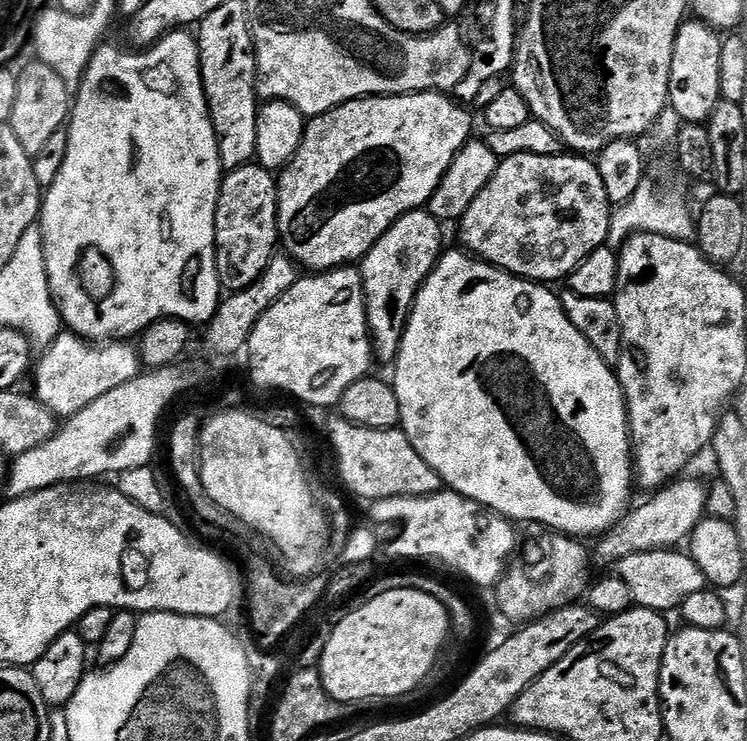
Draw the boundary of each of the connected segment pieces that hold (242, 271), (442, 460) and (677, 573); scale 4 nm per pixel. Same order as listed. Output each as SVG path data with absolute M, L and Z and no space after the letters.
M257 162L236 168L221 179L216 207L216 269L220 287L231 294L246 290L278 252L278 180Z
M445 251L441 255L436 267L420 287L416 301L412 303L402 346L390 375L392 389L398 394L400 428L406 438L410 438L414 450L422 454L426 463L440 475L441 481L459 496L465 496L481 508L513 522L529 520L532 524L545 524L548 527L545 529L573 538L599 537L620 523L633 503L634 449L628 431L628 407L620 378L609 364L598 358L598 350L594 350L594 346L590 346L590 342L578 334L570 318L566 318L566 310L560 305L559 295L548 289L551 287L524 280L521 276L512 276L479 258L473 258L467 251L459 251Z
M652 550L650 552L634 553L614 565L615 575L625 582L630 589L633 603L637 607L653 609L658 613L675 611L690 594L696 594L705 589L707 580L697 564L687 553L678 550Z

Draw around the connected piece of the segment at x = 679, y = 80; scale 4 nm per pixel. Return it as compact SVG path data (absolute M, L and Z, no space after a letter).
M692 18L678 30L674 42L674 58L670 62L668 102L671 111L681 116L684 124L704 124L714 106L721 101L719 71L722 59L722 40L707 24Z

